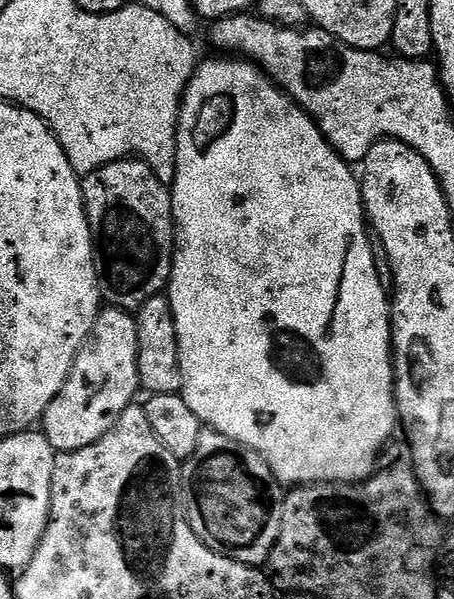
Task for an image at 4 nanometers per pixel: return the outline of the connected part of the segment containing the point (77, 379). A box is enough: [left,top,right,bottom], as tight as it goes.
[41,306,139,452]

